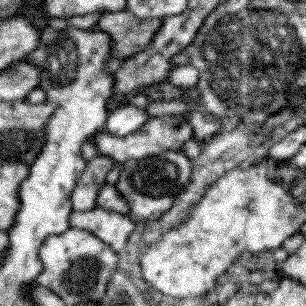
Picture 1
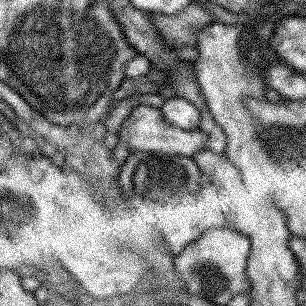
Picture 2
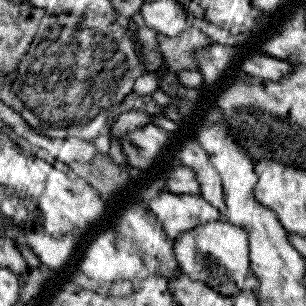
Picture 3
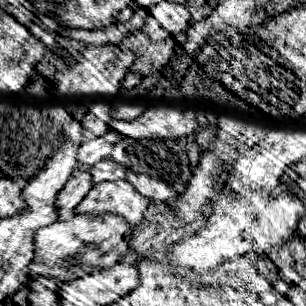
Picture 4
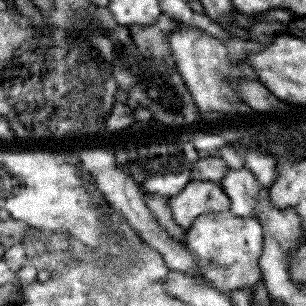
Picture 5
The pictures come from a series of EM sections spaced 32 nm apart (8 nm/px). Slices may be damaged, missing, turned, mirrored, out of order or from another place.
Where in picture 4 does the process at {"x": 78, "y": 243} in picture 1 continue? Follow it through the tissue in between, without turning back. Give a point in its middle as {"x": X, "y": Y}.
{"x": 76, "y": 246}

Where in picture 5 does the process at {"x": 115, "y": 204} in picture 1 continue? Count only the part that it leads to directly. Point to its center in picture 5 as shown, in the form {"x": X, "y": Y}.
{"x": 214, "y": 168}

